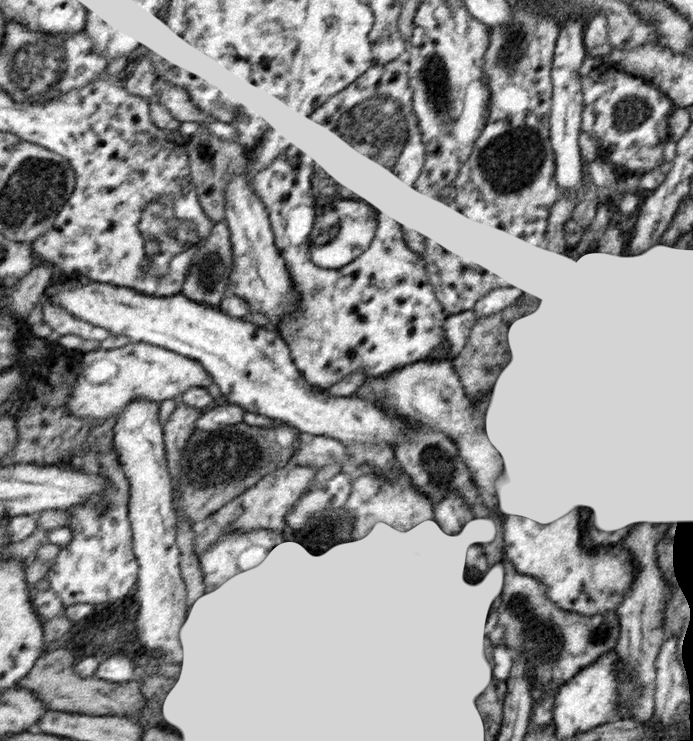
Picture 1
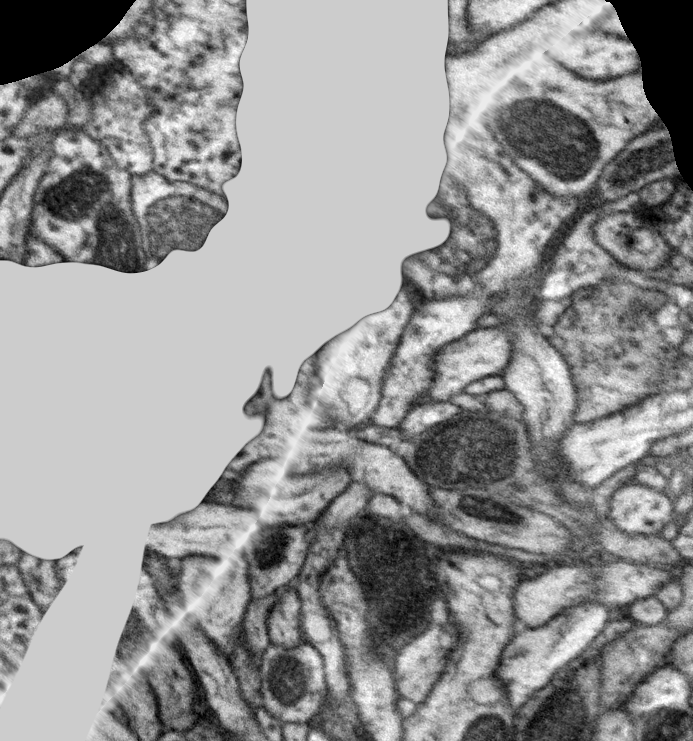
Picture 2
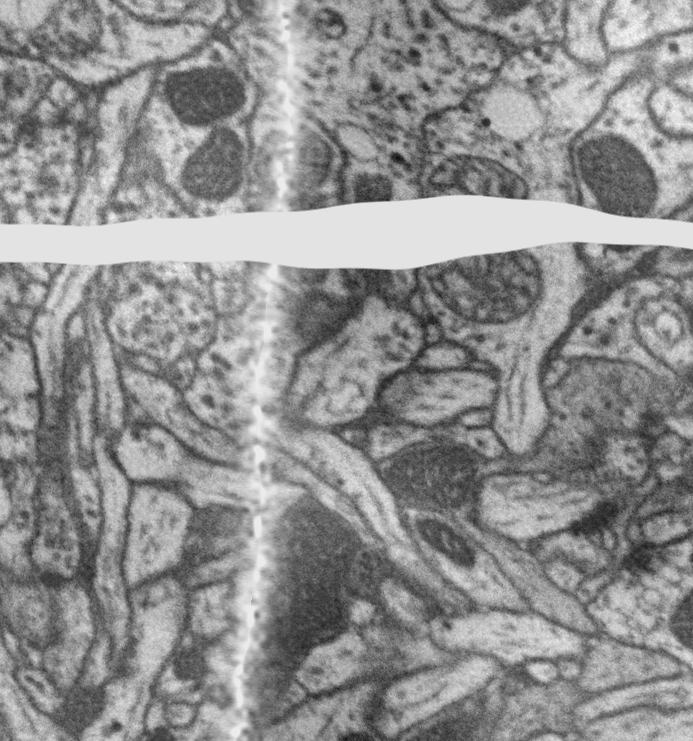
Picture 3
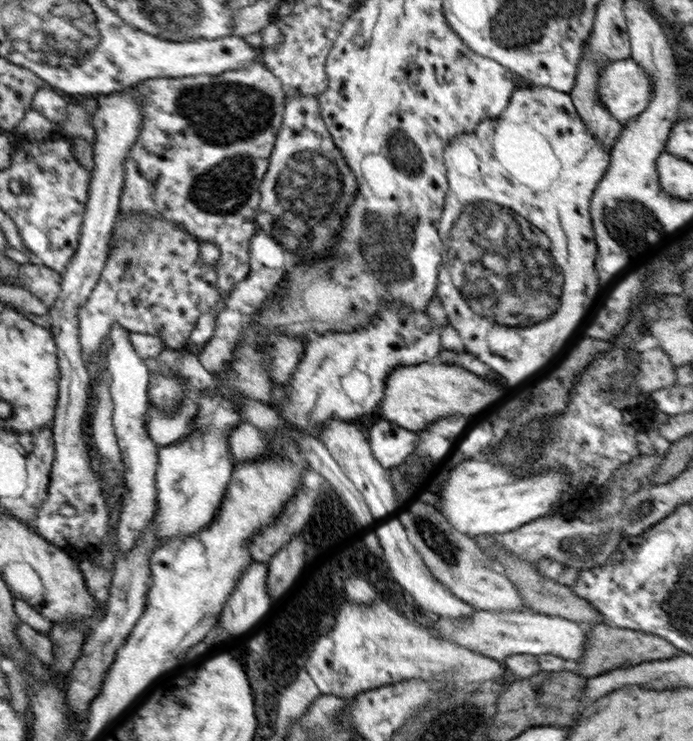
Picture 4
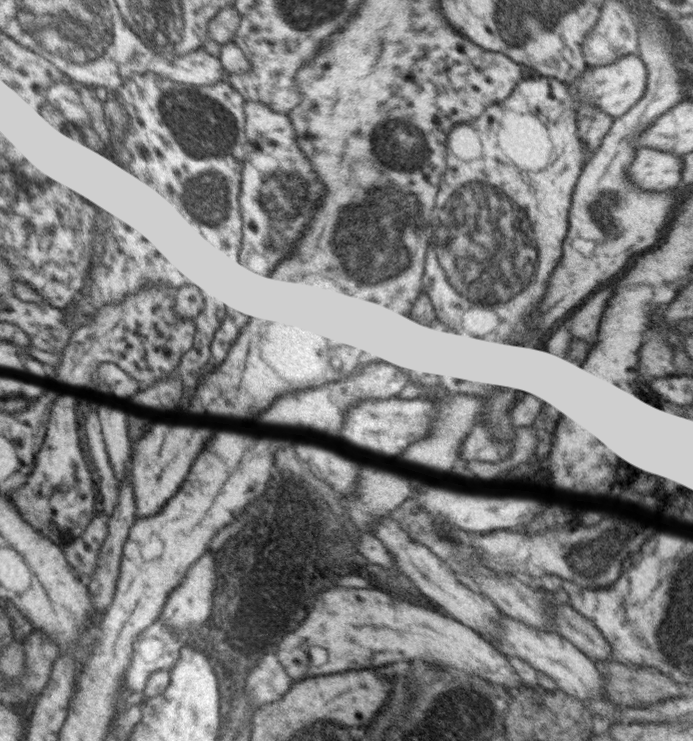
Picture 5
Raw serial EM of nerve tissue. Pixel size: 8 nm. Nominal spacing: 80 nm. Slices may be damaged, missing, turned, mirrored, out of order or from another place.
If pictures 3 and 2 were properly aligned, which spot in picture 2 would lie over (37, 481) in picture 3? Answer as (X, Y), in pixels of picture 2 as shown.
(27, 565)

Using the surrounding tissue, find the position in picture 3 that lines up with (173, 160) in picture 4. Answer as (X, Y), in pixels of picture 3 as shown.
(164, 145)

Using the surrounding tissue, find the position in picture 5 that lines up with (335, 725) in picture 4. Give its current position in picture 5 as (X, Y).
(306, 706)

